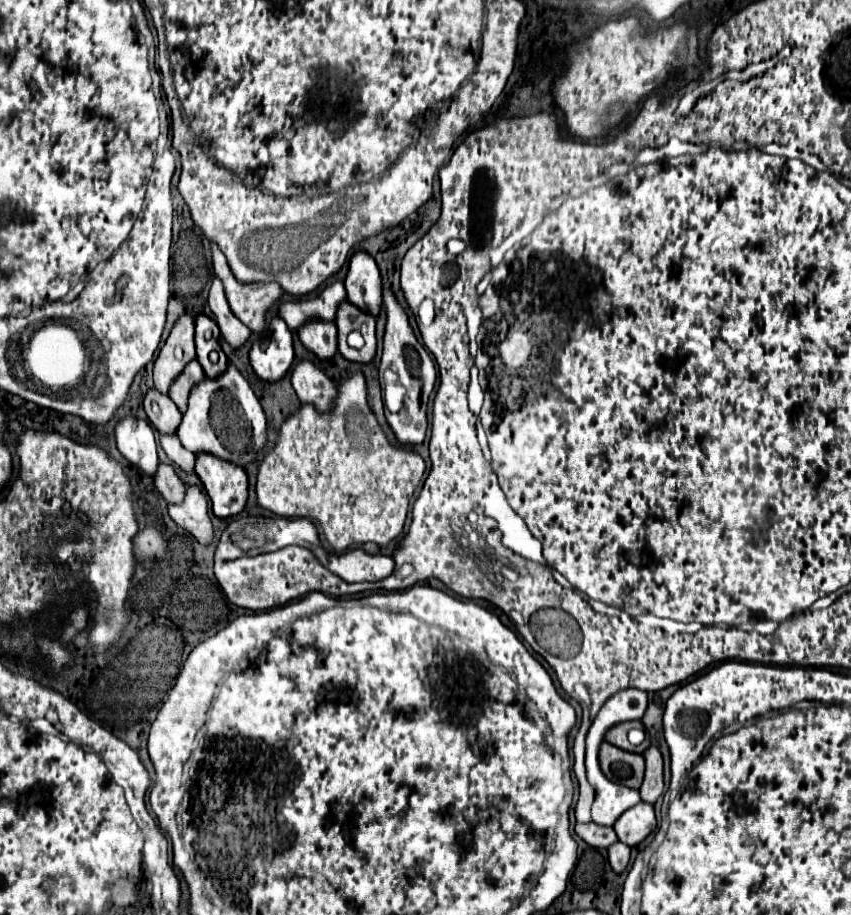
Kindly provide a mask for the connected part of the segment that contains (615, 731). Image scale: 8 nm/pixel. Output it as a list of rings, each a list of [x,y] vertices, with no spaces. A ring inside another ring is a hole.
[[[623,722],[623,724],[617,724],[615,728],[611,728],[611,732],[607,732],[605,740],[621,750],[627,750],[627,752],[637,752],[637,754],[643,754],[645,752],[645,746],[633,746],[629,740],[627,740],[627,732],[631,728],[643,728],[641,722]]]

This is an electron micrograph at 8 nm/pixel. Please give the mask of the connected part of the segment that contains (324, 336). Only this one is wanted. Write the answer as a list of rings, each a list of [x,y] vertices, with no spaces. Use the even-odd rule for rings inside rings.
[[[307,322],[299,328],[299,340],[319,360],[331,360],[337,352],[337,328],[333,322]]]

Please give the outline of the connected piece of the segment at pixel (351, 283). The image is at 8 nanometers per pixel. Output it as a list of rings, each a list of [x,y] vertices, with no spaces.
[[[355,252],[349,262],[349,272],[345,278],[347,298],[363,312],[377,314],[383,304],[383,284],[381,272],[375,260],[365,252]]]

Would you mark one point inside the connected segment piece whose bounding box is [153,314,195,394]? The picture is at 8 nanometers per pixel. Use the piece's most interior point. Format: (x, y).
(179, 350)

